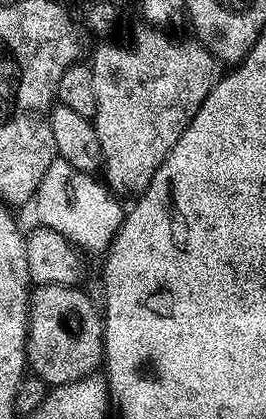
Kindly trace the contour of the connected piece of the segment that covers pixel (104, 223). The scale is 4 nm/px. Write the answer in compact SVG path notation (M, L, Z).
M57 157L46 169L46 177L42 177L42 185L38 185L34 208L43 226L54 229L68 238L81 252L99 256L107 252L112 239L120 231L126 214L125 208L115 203L113 192L95 174L74 169L70 161Z

